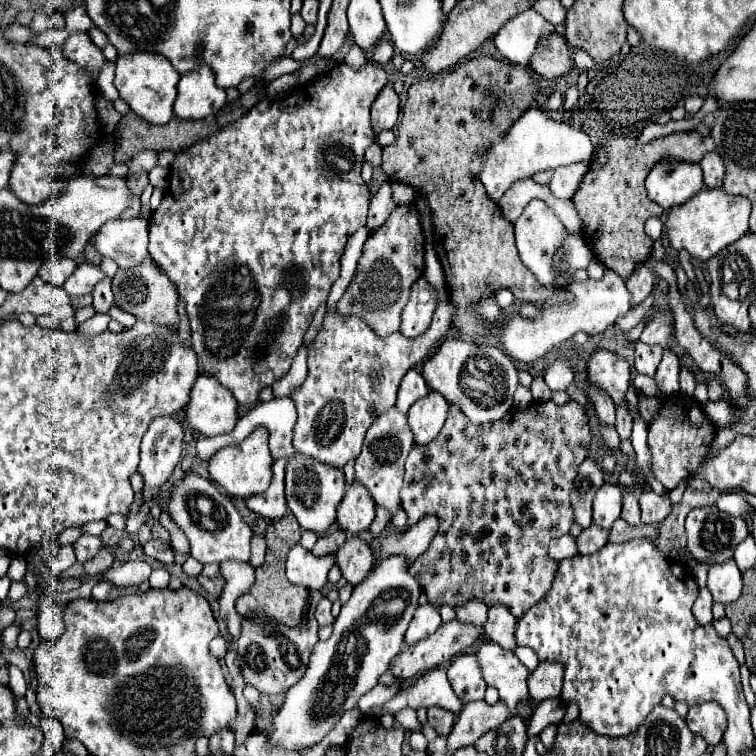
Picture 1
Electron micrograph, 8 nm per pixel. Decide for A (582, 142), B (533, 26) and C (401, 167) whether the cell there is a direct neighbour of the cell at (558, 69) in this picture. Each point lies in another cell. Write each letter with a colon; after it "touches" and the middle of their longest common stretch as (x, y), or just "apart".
A: apart
B: touches (531, 56)
C: touches (534, 73)

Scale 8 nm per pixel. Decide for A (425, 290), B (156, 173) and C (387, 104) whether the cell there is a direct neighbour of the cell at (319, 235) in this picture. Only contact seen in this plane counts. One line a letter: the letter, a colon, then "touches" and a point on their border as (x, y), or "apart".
A: apart
B: touches (166, 179)
C: touches (371, 106)

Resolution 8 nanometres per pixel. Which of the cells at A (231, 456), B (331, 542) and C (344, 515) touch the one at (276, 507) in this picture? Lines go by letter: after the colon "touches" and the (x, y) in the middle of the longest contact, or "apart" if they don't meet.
A: touches (267, 486)
B: apart
C: apart

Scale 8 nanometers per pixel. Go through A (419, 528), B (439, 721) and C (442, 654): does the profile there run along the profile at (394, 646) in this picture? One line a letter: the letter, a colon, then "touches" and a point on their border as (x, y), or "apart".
A: touches (395, 553)
B: apart
C: touches (396, 655)

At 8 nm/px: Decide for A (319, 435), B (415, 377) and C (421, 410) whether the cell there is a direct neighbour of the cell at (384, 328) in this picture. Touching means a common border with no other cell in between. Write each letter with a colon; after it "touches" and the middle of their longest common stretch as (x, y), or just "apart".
A: touches (365, 323)
B: apart
C: apart

